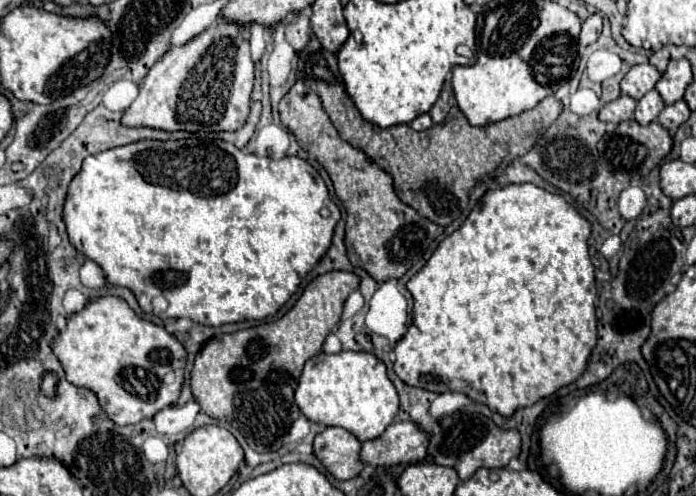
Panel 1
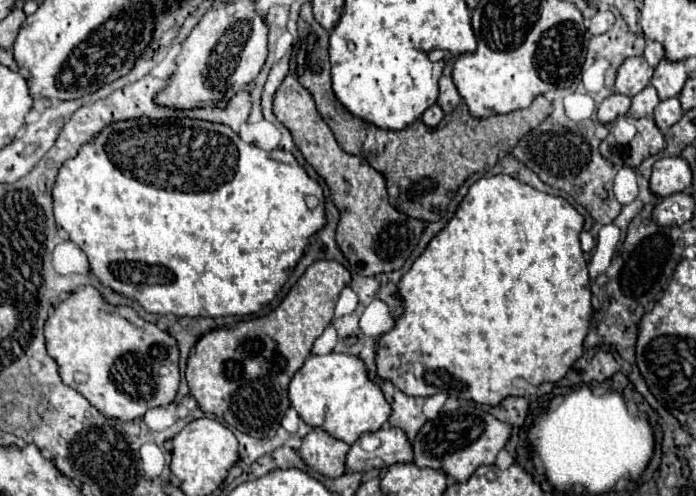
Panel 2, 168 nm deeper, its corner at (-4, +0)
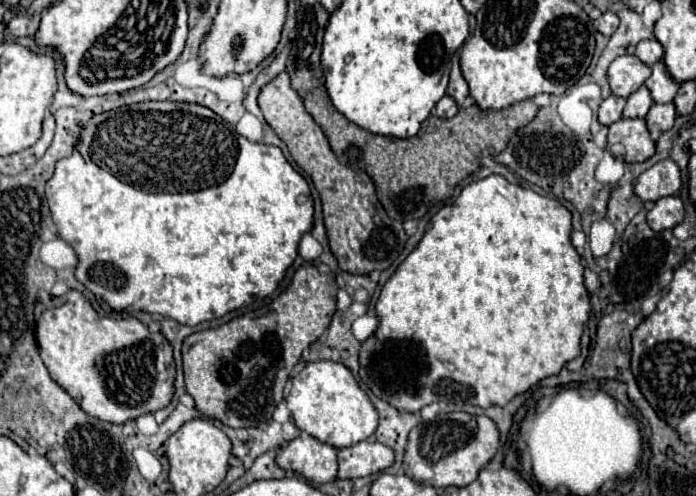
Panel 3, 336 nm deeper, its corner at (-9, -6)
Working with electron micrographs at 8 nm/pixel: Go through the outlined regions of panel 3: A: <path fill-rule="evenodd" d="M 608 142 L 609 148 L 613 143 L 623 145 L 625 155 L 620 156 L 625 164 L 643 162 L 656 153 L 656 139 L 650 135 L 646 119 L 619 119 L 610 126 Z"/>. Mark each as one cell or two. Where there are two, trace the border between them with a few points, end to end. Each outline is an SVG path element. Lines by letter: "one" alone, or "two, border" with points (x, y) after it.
A: one

